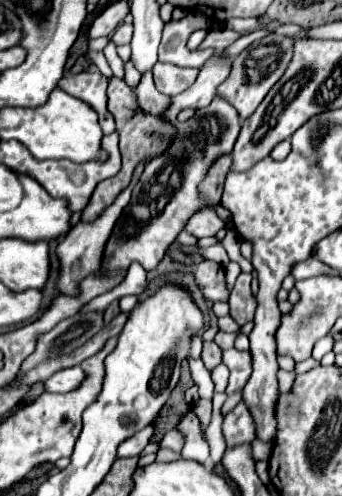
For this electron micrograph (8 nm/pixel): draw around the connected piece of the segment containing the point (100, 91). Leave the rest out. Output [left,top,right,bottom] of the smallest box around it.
[58,71,114,135]

